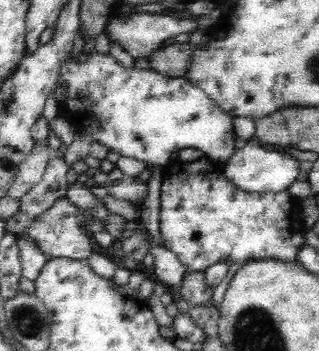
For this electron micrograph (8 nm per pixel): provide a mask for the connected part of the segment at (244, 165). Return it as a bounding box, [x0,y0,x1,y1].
[222,136,300,195]

